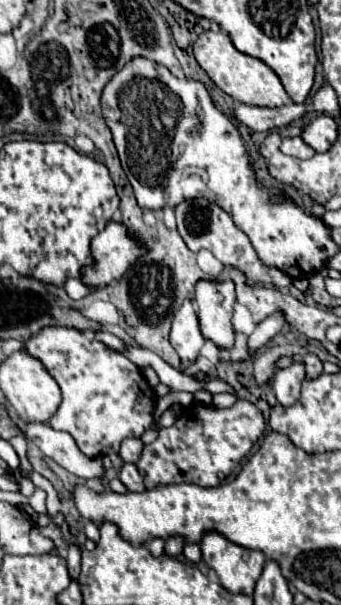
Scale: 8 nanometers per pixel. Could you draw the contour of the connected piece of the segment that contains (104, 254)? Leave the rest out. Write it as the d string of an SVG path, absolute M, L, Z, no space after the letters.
M109 222L103 232L91 238L91 260L95 260L95 268L83 268L79 280L91 288L103 288L111 280L119 280L145 252L143 246L129 238L123 224Z

